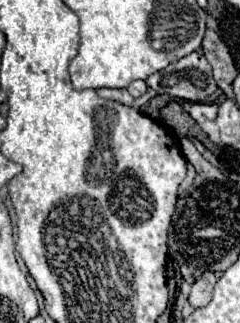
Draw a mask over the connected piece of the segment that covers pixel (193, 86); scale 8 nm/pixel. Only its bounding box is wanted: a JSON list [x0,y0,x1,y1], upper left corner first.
[146,50,216,102]

